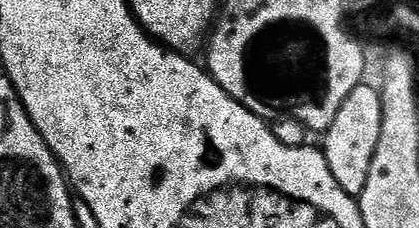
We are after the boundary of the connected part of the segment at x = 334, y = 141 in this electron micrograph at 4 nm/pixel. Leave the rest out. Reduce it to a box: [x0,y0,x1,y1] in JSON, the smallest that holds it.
[321,84,383,198]

